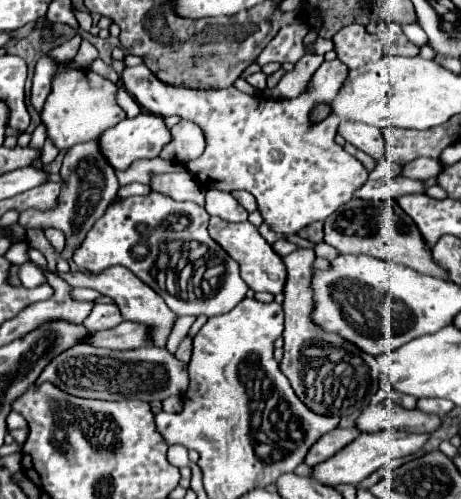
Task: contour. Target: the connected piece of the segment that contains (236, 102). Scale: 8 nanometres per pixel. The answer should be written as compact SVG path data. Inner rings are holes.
M338 58L322 62L304 94L298 98L274 100L266 96L248 96L234 86L224 90L176 88L158 82L144 64L124 66L120 74L124 88L128 88L142 108L164 118L178 114L204 130L206 150L196 160L184 162L184 168L196 176L206 190L250 192L258 202L264 222L284 238L296 236L312 222L326 220L368 180L366 168L334 142L340 118L330 112L322 122L310 122L314 106L330 106L346 78L348 66Z

